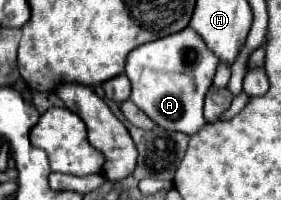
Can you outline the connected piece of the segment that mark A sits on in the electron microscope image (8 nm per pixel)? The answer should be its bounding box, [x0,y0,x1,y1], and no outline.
[126,26,218,136]

